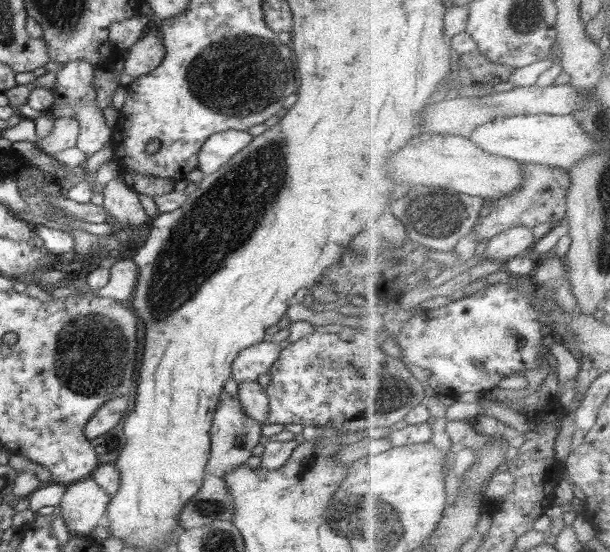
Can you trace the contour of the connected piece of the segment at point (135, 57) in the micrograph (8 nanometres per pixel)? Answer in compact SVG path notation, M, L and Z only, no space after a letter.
M147 27L141 37L130 49L125 58L124 73L137 78L155 70L165 57L165 46L157 28Z

